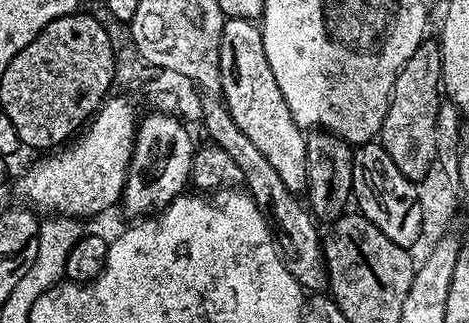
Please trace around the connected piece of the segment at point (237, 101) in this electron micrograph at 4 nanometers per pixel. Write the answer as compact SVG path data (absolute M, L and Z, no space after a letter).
M228 18L223 24L219 50L221 98L237 128L245 133L269 159L288 189L294 193L308 190L307 138L304 128L295 123L293 113L273 77L269 57L265 57L263 32L258 22L249 19Z

